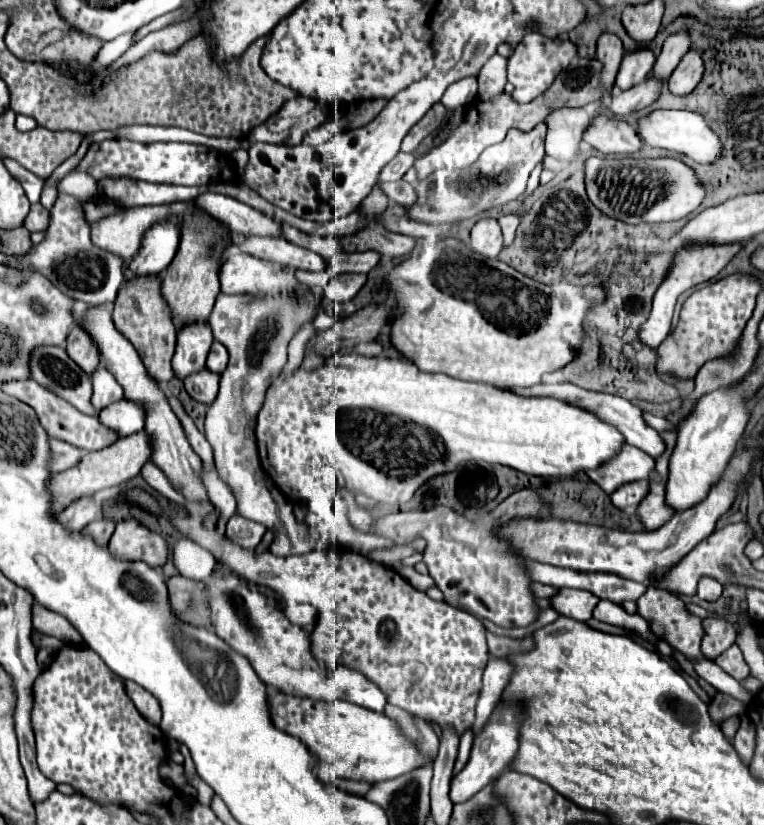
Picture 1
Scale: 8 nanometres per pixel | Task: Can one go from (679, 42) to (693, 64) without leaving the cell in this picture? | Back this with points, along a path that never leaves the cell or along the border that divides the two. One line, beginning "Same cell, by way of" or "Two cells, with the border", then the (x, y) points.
Two cells, with the border (667, 79), (669, 79), (669, 77), (672, 75), (672, 72), (674, 72), (674, 70), (678, 67), (678, 64), (682, 61), (682, 58), (692, 48)

